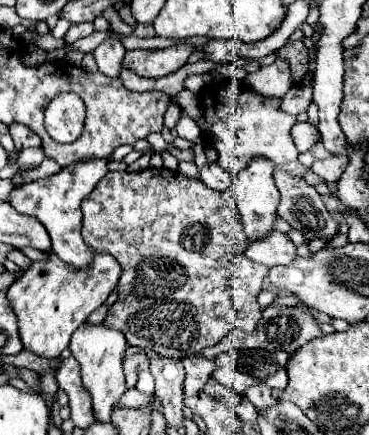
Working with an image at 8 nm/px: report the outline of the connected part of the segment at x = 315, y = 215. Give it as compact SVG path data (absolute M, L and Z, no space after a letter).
M283 170L275 172L275 184L277 184L277 190L281 192L281 202L279 202L277 214L281 218L285 218L291 224L291 228L299 230L305 236L307 242L311 242L315 238L325 238L329 242L329 240L333 240L333 236L337 236L339 224L327 212L327 208L323 206L321 196L317 194L317 190L313 186L309 186L303 178L291 176L289 172L283 172Z

